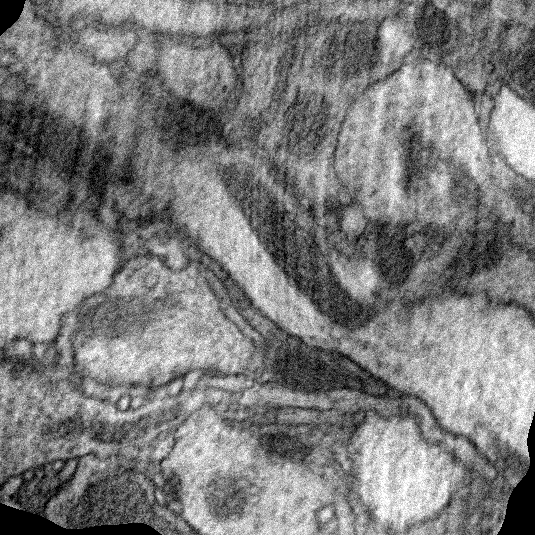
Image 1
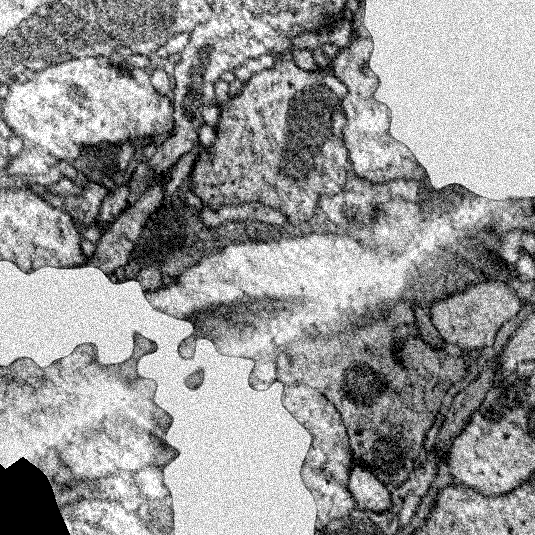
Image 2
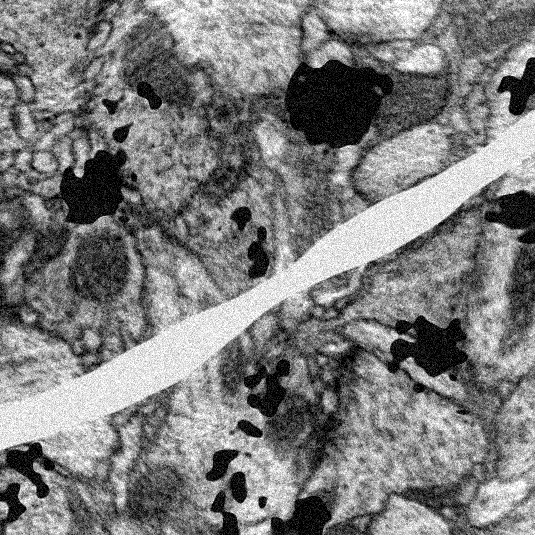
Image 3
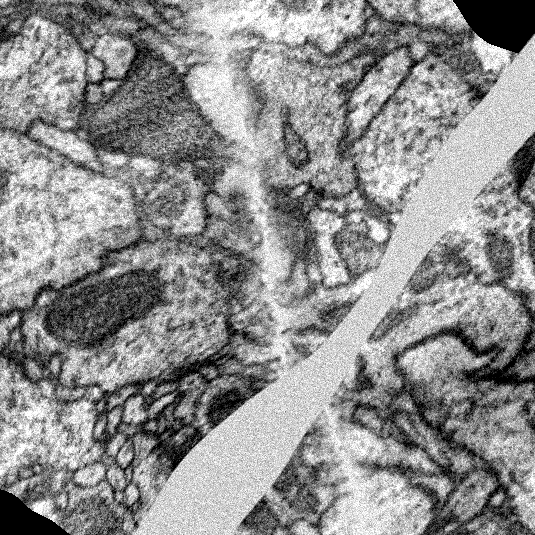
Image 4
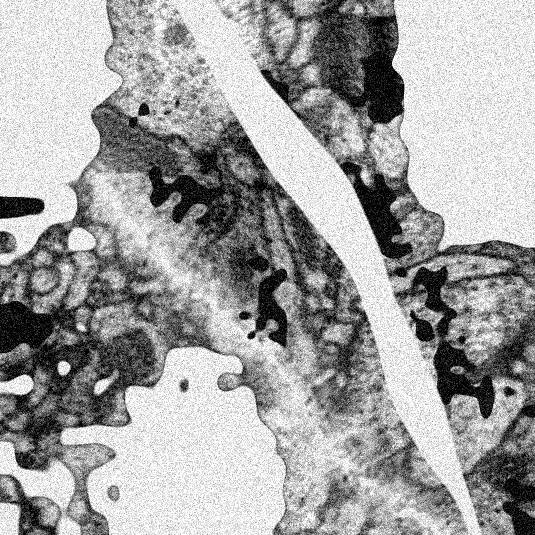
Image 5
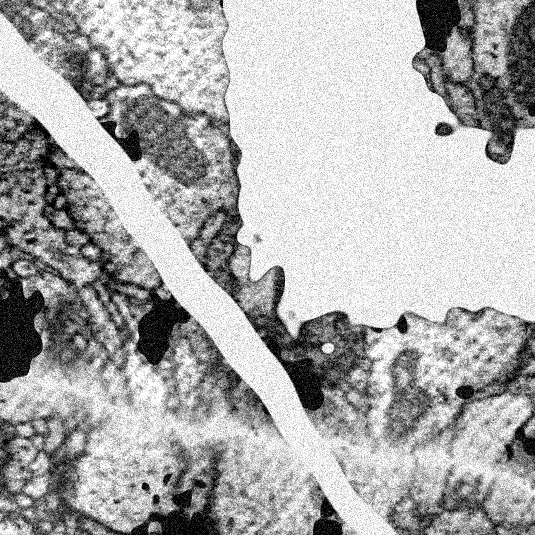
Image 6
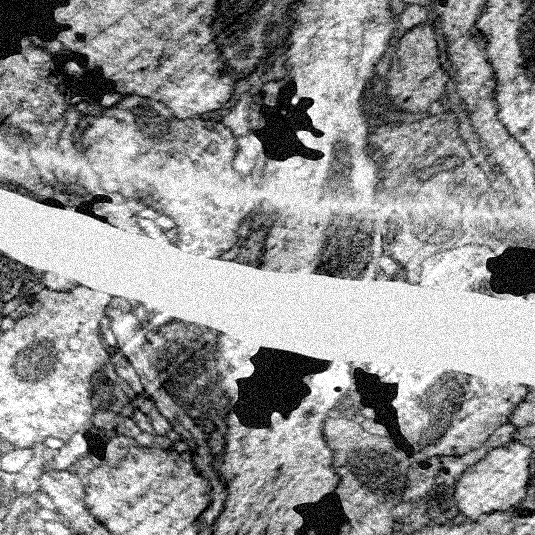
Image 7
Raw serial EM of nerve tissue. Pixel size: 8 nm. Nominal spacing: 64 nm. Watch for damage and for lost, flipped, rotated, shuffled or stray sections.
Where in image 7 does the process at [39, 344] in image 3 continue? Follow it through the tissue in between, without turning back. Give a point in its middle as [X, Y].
[152, 512]

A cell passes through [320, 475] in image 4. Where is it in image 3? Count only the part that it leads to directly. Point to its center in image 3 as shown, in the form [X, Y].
[91, 340]

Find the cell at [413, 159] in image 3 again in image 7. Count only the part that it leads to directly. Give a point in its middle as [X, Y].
[415, 82]

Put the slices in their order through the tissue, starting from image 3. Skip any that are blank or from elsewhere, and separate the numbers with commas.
3, 5, 4, 6, 2, 1, 7

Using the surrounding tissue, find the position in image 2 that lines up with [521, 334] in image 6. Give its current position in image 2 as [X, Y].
[321, 521]

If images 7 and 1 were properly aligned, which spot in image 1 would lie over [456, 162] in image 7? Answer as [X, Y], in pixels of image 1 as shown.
[288, 52]

